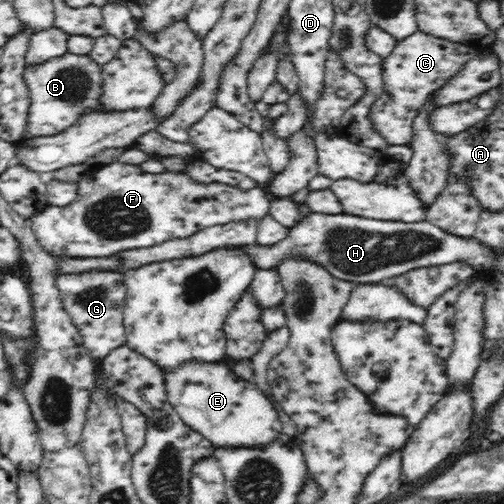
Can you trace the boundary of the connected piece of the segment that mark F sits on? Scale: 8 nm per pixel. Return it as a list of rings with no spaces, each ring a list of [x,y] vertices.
[[[114,161],[80,179],[77,197],[64,207],[49,206],[42,213],[28,219],[27,224],[46,253],[56,257],[100,258],[116,252],[151,247],[161,242],[192,236],[205,228],[236,220],[262,219],[269,215],[271,195],[266,187],[240,190],[220,182],[200,184],[185,171],[152,174],[140,169],[140,165]]]

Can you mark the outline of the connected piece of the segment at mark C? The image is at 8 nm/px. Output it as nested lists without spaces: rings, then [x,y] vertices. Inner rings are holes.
[[[416,31],[395,43],[392,54],[382,61],[382,96],[370,108],[368,120],[388,145],[408,145],[413,140],[412,124],[424,102],[456,76],[468,60],[479,55],[477,47],[450,42]]]

